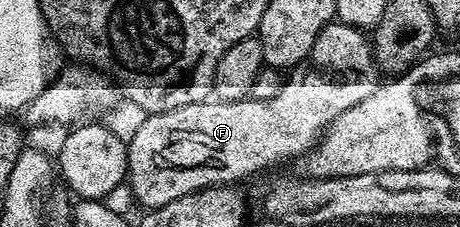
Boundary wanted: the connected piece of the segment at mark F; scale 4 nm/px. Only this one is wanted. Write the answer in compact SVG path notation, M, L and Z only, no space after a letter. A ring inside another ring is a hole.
M337 20L328 23L316 36L312 52L301 66L289 71L280 92L272 100L256 100L249 97L241 102L207 100L196 104L184 104L184 108L169 110L163 114L151 114L144 120L136 136L128 143L128 186L140 205L159 210L164 204L207 186L238 184L241 178L266 170L277 162L289 158L301 159L314 149L326 127L350 108L356 108L362 100L372 96L380 84L380 71L374 59L371 39L361 29L350 27Z

